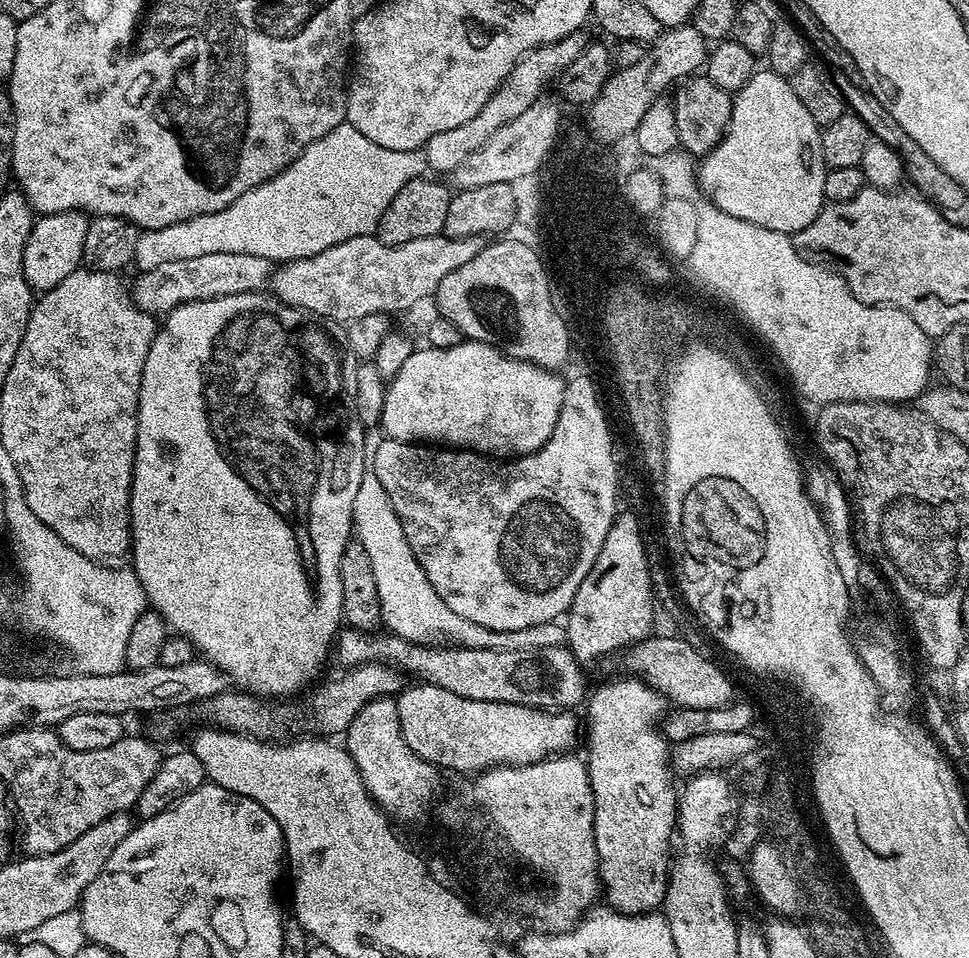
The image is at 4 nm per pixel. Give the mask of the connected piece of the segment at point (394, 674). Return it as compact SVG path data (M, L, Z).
M382 662L351 667L344 674L342 678L321 683L313 696L303 697L304 701L300 700L302 698L275 700L253 696L246 690L225 690L203 701L199 708L209 725L223 728L225 732L247 734L265 742L284 742L289 738L304 738L309 734L332 738L347 733L350 722L366 702L380 696L397 695L404 686L401 671Z

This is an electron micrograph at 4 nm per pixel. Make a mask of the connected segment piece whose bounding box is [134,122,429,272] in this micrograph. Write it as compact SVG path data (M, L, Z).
M345 122L338 125L334 130L330 130L330 134L326 134L315 140L310 146L306 146L303 154L294 162L290 162L290 166L282 169L277 176L271 176L266 182L254 186L254 190L242 194L242 198L230 202L230 206L226 206L214 214L202 214L198 218L178 222L174 226L149 228L141 231L134 264L135 267L138 266L137 269L149 272L158 266L162 266L162 262L179 262L182 258L198 258L201 254L254 254L258 258L266 258L273 262L308 259L312 255L322 254L322 250L330 250L330 246L338 246L338 242L346 242L350 238L358 238L359 236L373 235L382 214L386 214L386 206L390 206L390 202L394 202L394 194L398 194L398 190L402 190L402 186L406 186L406 182L421 179L428 171L426 154L422 150L386 150L386 146L378 146L378 142L370 142L370 138L366 138L366 134L361 134L359 130L354 130L352 124Z

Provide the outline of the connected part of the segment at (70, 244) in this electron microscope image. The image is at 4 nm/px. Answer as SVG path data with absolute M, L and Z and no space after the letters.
M59 212L49 216L41 215L33 223L22 254L22 270L30 287L37 293L48 292L62 278L70 278L74 270L81 267L86 246L86 230L89 217L82 212Z

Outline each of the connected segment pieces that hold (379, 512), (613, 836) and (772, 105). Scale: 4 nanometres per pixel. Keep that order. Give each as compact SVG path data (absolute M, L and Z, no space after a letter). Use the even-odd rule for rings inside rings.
M371 470L364 471L362 482L358 482L358 494L354 494L352 530L354 539L366 546L370 566L374 566L378 602L382 606L382 624L389 633L416 644L444 641L466 648L499 648L522 652L558 647L565 643L566 628L560 622L539 624L513 632L491 632L486 630L486 626L466 622L466 618L454 614L454 610L442 602L434 586L430 586L430 578L426 578L426 572L410 550L410 542L406 542L406 534L402 534L402 522L398 522L398 514L394 514L394 506L390 506L386 489L382 482L378 482L378 474Z
M628 678L630 680L608 680L605 684L600 684L596 689L591 689L586 700L588 706L588 756L586 763L588 766L588 777L592 787L592 797L594 798L594 843L596 843L596 853L600 863L600 887L602 896L607 907L613 908L615 912L625 916L641 916L643 912L655 912L661 907L666 898L668 889L668 874L670 871L670 856L668 860L668 846L674 833L678 828L678 788L672 785L673 773L670 771L670 744L663 731L657 725L661 723L666 712L666 700L651 685L639 678Z
M757 70L750 78L750 82L746 82L746 86L742 86L740 91L735 93L732 102L732 117L728 123L728 129L724 131L724 136L720 139L720 145L699 161L699 191L701 193L705 192L705 194L708 195L705 197L707 197L711 203L715 204L716 207L721 208L726 214L754 218L756 223L761 224L764 228L794 234L798 230L810 226L810 222L814 222L814 218L818 218L818 214L824 209L826 203L824 198L826 165L824 163L824 155L822 154L822 142L820 141L821 131L821 125L816 124L814 118L810 118L810 113L806 111L806 106L802 106L802 102L798 102L798 94L794 94L791 83L789 83L785 77L771 70Z

